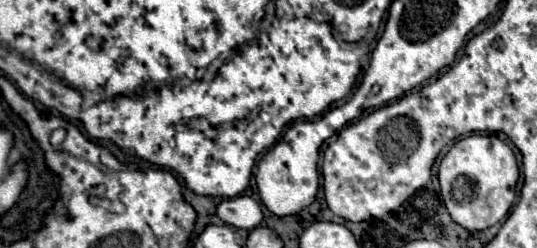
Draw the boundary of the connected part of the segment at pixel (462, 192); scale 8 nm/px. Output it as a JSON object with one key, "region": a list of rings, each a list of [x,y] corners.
{"region":[[[472,134],[458,140],[442,158],[438,170],[444,204],[452,220],[466,230],[484,230],[500,222],[516,200],[518,178],[520,170],[512,148],[494,134]]]}

